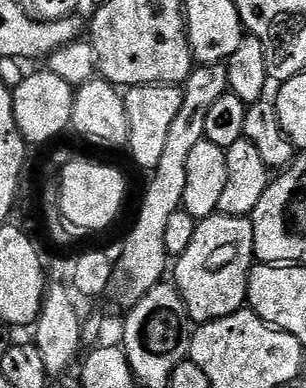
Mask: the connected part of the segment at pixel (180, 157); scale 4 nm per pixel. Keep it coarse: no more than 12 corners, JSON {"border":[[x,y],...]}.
{"border":[[225,64],[198,65],[113,288],[132,307],[168,273],[164,234],[182,209],[188,155],[228,92]]}

